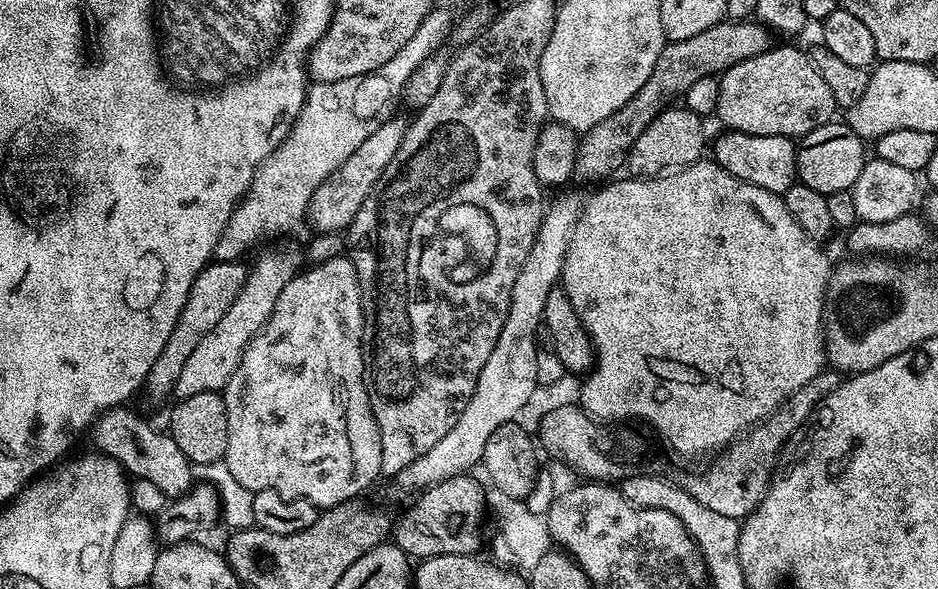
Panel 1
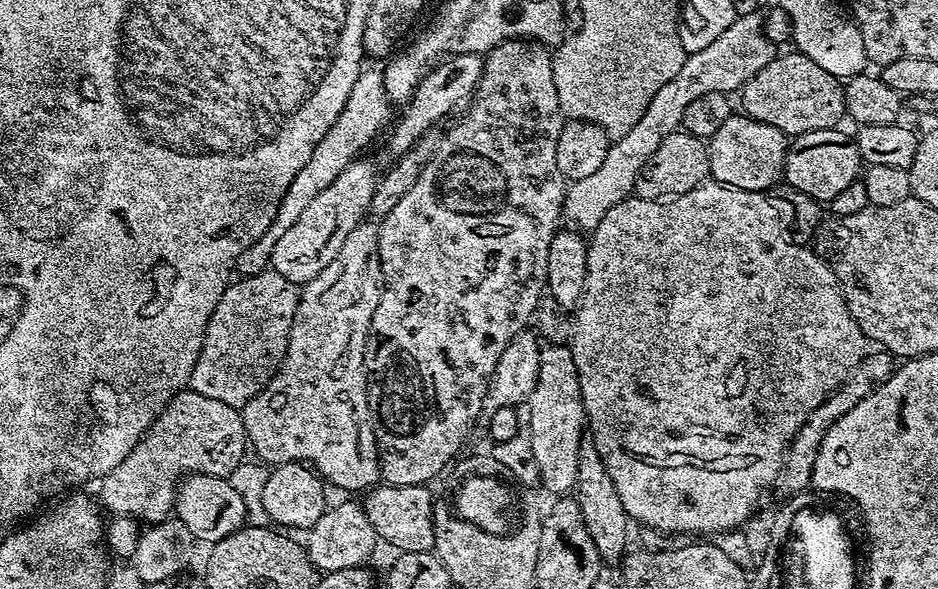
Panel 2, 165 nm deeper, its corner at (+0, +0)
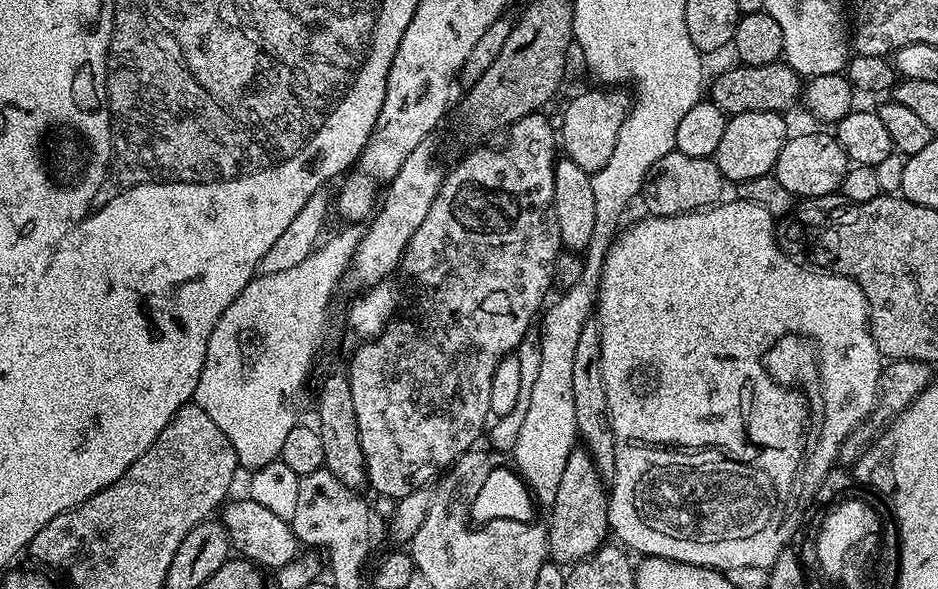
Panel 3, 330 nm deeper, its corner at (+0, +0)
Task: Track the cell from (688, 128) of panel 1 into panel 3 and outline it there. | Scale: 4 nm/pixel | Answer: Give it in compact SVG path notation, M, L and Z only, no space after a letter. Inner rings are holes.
M673 151L666 158L658 158L648 172L642 189L642 201L654 216L677 216L710 208L725 195L726 181L718 170L715 159L690 158L690 154Z

